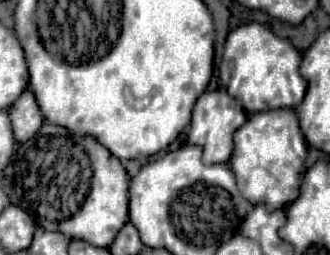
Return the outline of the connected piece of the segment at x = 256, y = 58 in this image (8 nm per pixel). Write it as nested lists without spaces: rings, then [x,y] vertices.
[[[248,22],[232,30],[224,44],[220,80],[228,86],[246,112],[294,108],[303,100],[307,83],[299,72],[302,55],[290,40],[276,36],[260,22]]]

